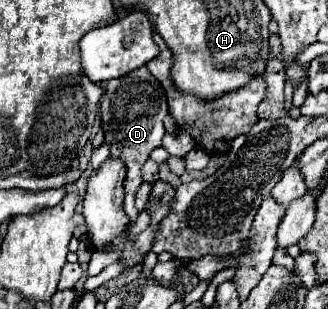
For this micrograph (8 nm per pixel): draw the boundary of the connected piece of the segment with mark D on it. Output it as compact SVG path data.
M143 66L133 70L123 78L109 80L105 86L105 94L101 98L101 120L105 130L105 142L111 144L111 156L125 160L127 178L125 178L125 212L131 222L137 220L139 212L135 208L135 194L143 184L141 168L147 162L149 154L161 146L161 138L165 134L163 118L169 114L165 90L159 80Z

